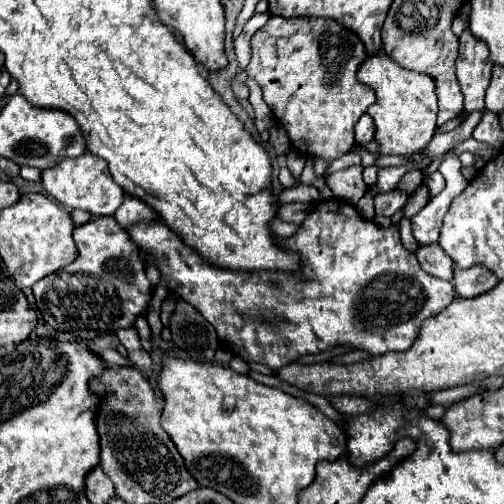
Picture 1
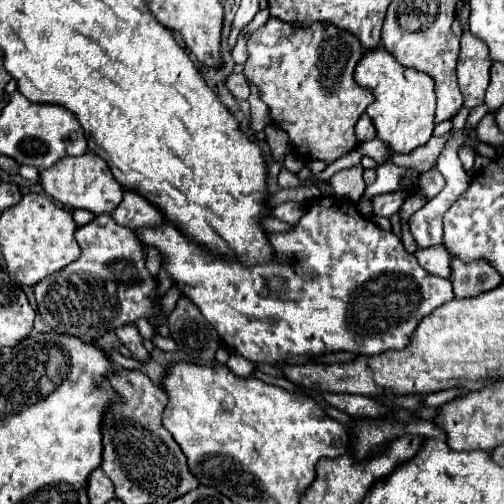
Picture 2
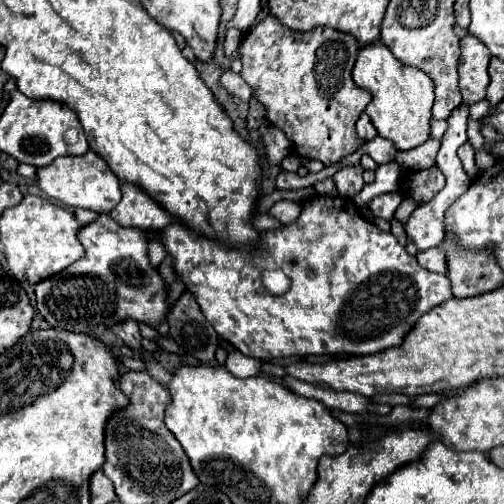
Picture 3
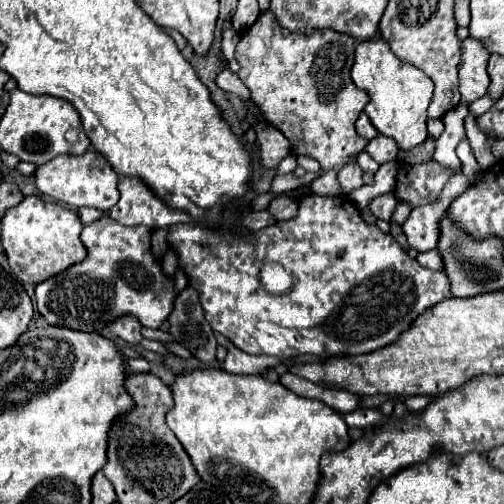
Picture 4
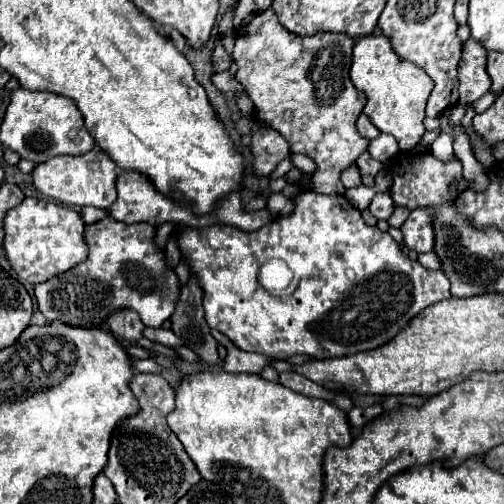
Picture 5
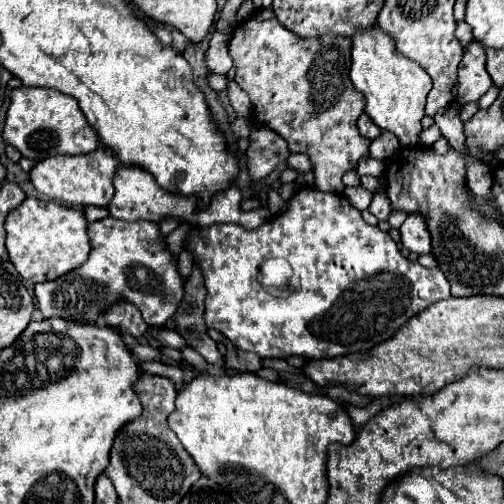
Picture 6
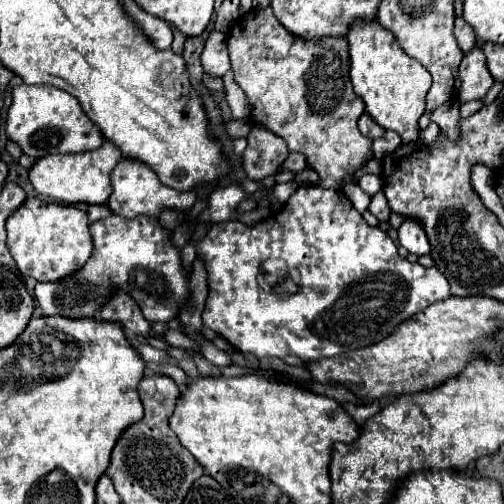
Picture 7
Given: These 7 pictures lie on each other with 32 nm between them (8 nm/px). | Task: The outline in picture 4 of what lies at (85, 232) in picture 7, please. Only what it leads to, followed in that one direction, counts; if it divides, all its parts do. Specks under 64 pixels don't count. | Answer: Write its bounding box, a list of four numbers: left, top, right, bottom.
[2,196,86,284]

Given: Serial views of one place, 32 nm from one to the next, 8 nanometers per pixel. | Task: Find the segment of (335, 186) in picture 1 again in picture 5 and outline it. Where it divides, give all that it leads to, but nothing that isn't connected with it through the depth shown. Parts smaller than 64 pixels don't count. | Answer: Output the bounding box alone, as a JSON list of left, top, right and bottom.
[342,166,362,188]

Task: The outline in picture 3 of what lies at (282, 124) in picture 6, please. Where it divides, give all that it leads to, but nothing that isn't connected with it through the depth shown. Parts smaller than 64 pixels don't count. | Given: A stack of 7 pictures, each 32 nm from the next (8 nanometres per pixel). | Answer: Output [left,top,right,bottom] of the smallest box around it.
[238,14,372,196]

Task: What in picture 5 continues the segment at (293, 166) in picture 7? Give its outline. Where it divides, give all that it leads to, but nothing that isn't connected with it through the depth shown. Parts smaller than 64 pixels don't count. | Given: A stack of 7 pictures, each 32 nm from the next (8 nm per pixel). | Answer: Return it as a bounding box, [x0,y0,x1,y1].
[290,154,316,174]

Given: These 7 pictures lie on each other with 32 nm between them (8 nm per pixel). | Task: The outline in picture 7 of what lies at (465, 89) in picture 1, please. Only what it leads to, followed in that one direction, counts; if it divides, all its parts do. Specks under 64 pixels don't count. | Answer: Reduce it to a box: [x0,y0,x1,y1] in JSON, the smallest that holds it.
[458,46,494,102]

